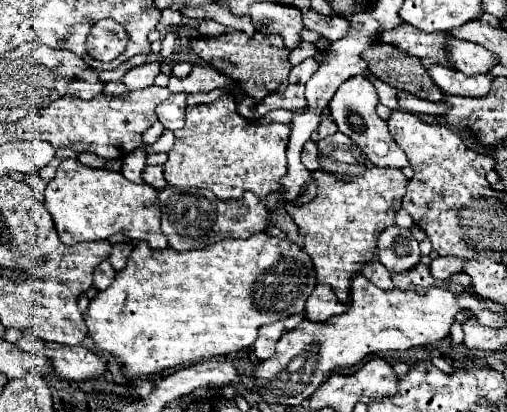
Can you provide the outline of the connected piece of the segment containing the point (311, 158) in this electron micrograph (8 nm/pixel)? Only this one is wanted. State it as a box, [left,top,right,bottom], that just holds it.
[301,141,319,171]

